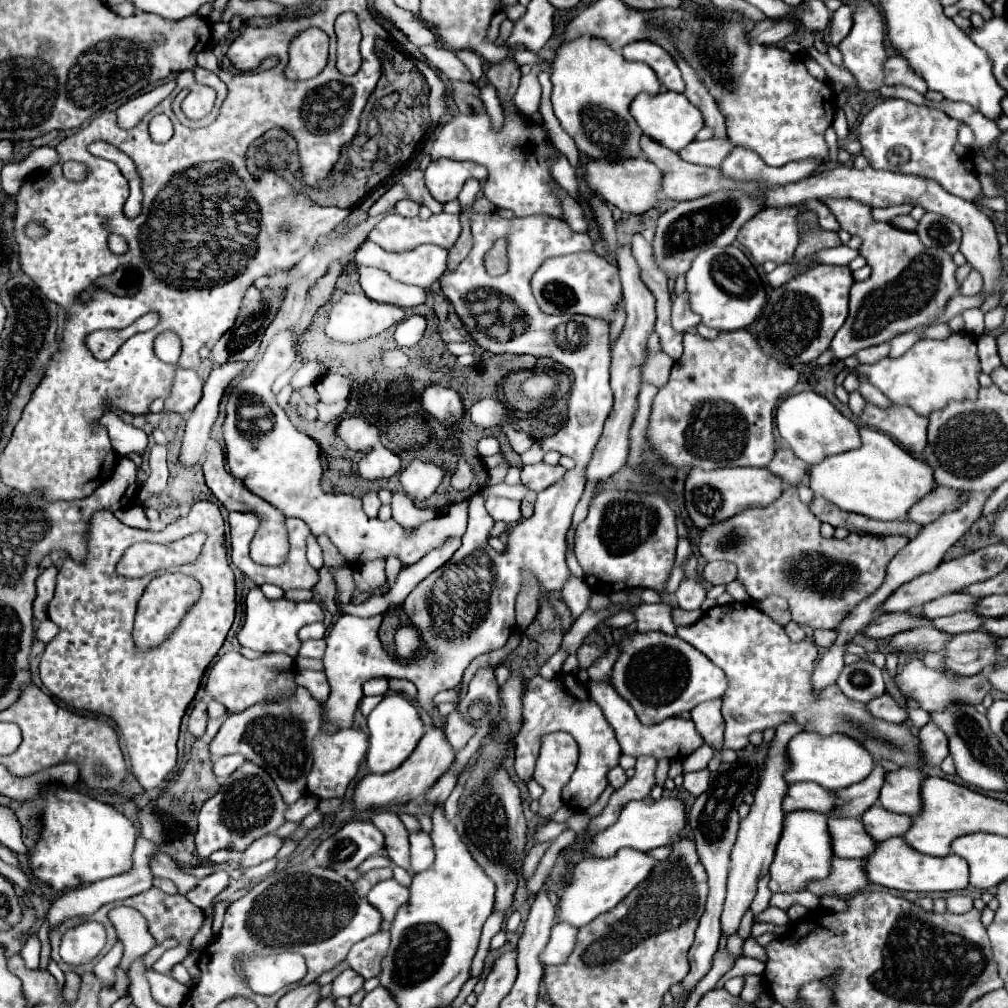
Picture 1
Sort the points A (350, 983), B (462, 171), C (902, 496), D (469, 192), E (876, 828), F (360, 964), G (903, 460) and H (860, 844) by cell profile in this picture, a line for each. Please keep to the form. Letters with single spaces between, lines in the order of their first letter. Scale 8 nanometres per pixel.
A
B
C G
D
E
F
H

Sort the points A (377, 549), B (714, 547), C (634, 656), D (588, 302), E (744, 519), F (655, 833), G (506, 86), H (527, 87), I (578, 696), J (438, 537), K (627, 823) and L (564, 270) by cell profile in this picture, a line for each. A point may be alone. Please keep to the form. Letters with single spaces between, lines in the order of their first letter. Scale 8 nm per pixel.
A J
B E
C
D L
F K
G
H
I

